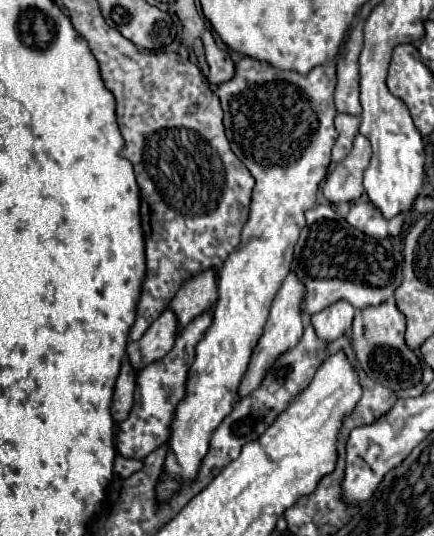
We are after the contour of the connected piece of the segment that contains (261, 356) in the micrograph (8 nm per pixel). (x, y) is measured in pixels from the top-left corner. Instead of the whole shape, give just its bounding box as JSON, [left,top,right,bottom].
[239,271,305,397]

